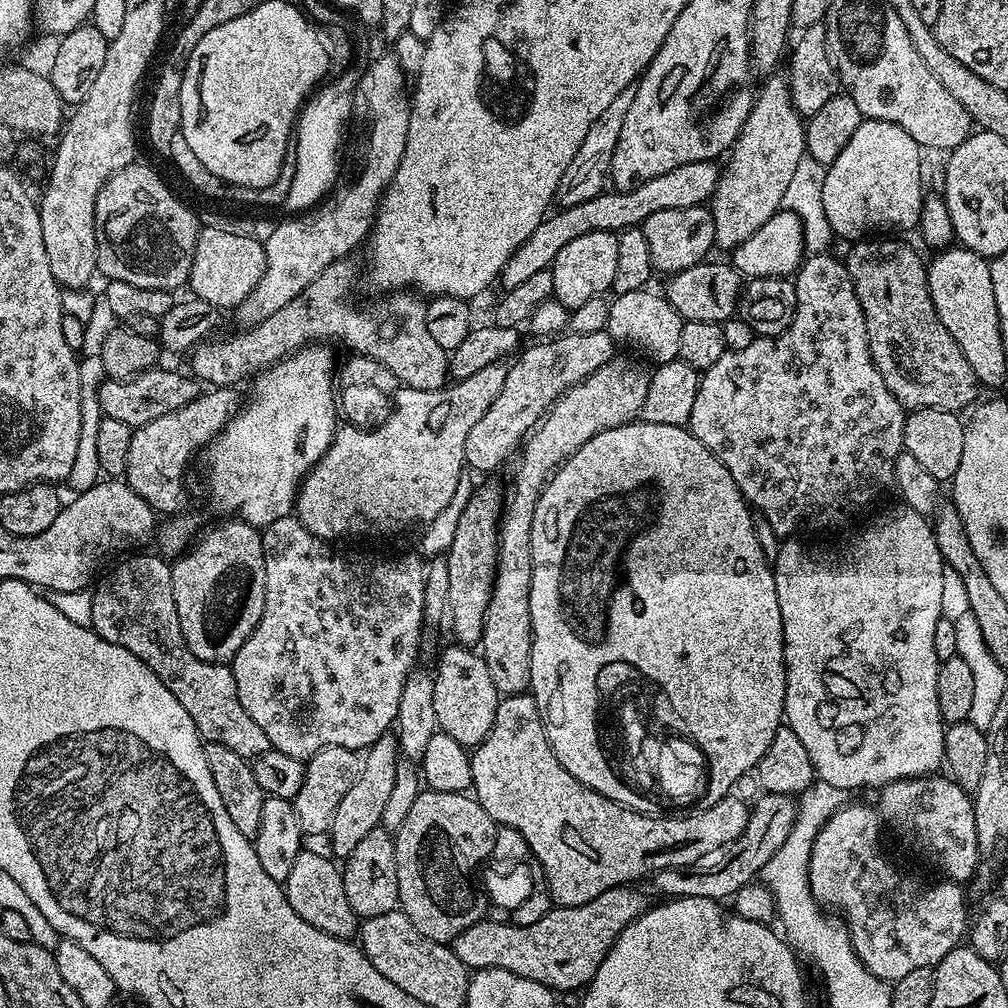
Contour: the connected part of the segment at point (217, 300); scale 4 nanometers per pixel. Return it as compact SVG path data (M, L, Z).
M201 227L196 233L196 242L192 246L190 253L190 263L188 266L187 287L192 288L191 295L201 300L209 300L217 309L235 309L240 299L248 293L262 278L264 273L264 245L250 236L241 235L233 230L214 230L208 227Z

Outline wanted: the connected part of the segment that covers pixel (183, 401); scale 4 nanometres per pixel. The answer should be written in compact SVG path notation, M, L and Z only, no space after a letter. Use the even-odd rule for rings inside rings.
M157 366L138 374L133 380L105 379L96 397L105 416L118 418L118 422L126 422L135 430L146 422L154 422L154 418L162 418L162 414L170 414L174 410L184 408L200 395L201 381L195 378L176 380L174 373L167 372L163 366Z

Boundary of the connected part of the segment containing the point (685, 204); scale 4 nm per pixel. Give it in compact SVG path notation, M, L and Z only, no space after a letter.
M696 160L694 163L684 163L673 171L668 171L658 178L648 179L632 188L628 192L611 190L612 192L600 192L587 199L586 202L576 203L572 207L559 209L557 216L549 214L543 222L518 246L518 250L506 262L504 271L500 273L499 283L505 289L518 286L518 282L526 282L534 270L539 272L551 269L554 258L566 242L581 237L582 234L592 232L620 232L629 227L641 225L650 214L662 209L691 208L699 203L709 201L714 193L719 180L720 170L713 161Z

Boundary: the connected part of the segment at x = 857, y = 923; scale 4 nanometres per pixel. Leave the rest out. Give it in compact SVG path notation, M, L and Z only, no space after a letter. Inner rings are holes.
M845 803L816 835L808 864L808 880L812 895L818 901L826 902L831 896L836 896L837 902L848 911L846 924L861 964L880 980L895 982L917 968L936 967L942 958L946 958L946 954L959 947L960 938L965 937L970 922L970 912L968 914L964 906L964 892L960 889L963 887L959 883L940 878L937 884L927 884L916 876L899 872L880 849L880 828L882 821L875 807Z

